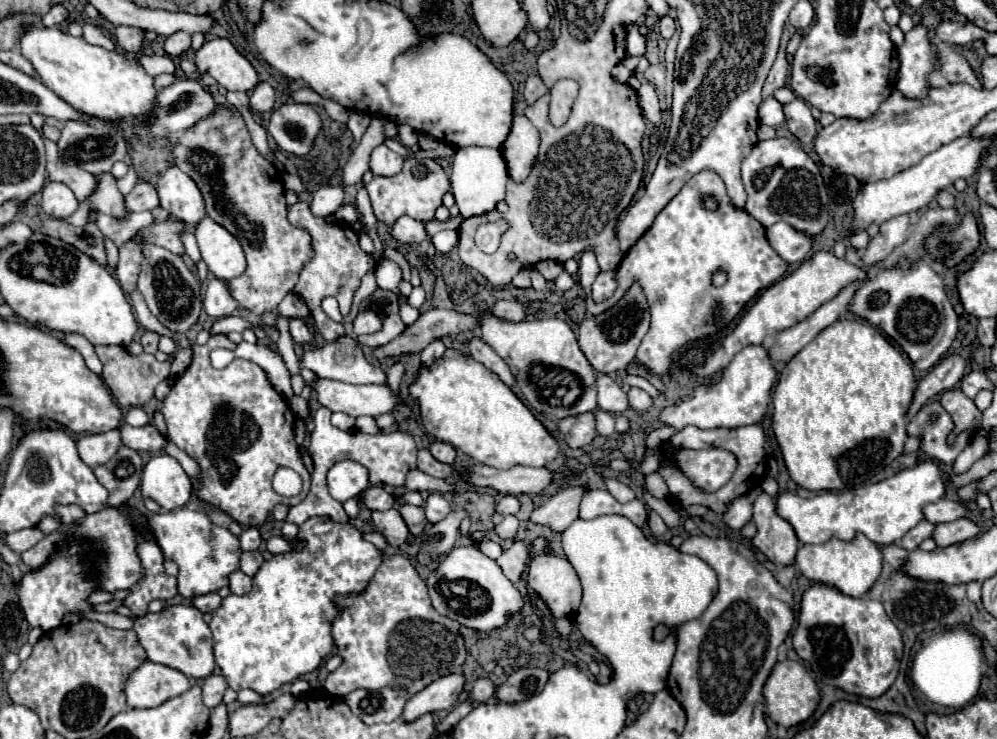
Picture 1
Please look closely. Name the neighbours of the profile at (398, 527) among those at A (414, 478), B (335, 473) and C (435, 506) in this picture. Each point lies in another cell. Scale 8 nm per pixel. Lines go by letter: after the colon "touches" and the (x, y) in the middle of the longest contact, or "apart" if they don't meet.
A: apart
B: apart
C: apart

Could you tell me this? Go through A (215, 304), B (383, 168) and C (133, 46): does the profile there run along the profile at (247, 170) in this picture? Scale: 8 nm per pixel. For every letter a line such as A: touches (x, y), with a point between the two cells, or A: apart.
A: touches (232, 295)
B: apart
C: apart

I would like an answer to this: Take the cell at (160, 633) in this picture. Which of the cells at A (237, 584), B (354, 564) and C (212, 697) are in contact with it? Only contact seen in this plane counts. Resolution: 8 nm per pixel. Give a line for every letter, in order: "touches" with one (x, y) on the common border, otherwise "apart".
A: apart
B: touches (213, 645)
C: touches (209, 675)

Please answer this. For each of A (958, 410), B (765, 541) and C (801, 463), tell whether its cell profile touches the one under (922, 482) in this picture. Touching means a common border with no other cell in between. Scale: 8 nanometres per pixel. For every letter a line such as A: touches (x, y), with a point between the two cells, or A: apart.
A: apart
B: touches (787, 521)
C: touches (842, 490)

